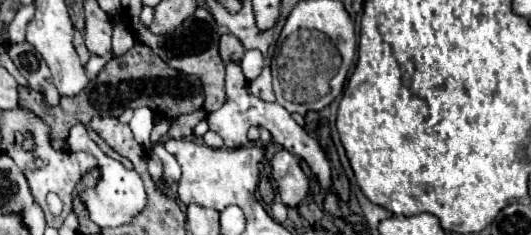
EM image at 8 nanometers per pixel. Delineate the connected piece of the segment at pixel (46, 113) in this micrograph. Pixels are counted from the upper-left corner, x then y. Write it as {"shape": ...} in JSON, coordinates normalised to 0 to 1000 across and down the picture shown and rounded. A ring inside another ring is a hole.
{"shape":[[[254,187],[232,238],[209,247],[202,281],[186,306],[186,323],[171,340],[156,391],[149,391],[137,417],[119,409],[107,451],[92,451],[73,383],[36,366],[36,460],[66,477],[66,494],[73,494],[92,536],[96,587],[107,596],[126,596],[134,536],[141,536],[145,519],[168,545],[175,494],[224,494],[235,460],[262,460],[277,443],[281,460],[288,460],[288,477],[296,468],[296,485],[303,485],[307,502],[326,502],[337,485],[375,468],[382,451],[382,417],[382,374],[371,323],[363,323],[360,349],[360,323],[315,281],[296,230],[288,230],[284,204]]]}

